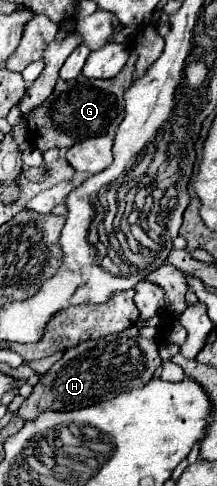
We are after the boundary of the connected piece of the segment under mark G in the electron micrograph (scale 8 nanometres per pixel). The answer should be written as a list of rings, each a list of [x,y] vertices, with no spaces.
[[[130,51],[130,59],[124,65],[124,69],[118,73],[118,77],[112,79],[88,79],[84,75],[76,77],[76,81],[58,81],[54,95],[46,101],[46,105],[40,105],[32,117],[26,119],[28,133],[32,143],[40,151],[48,151],[50,147],[58,147],[66,151],[68,147],[86,141],[90,137],[98,135],[114,135],[122,117],[124,117],[124,91],[134,81],[134,65],[136,65],[136,53]]]

